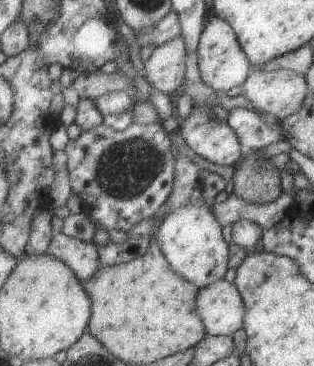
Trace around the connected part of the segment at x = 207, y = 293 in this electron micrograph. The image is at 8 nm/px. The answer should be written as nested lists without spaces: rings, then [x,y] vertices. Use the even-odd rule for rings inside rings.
[[[223,279],[200,289],[197,306],[208,336],[232,336],[244,328],[246,306],[234,282]]]

